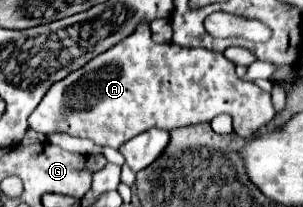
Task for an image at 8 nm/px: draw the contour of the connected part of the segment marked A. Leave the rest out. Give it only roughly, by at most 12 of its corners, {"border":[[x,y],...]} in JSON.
{"border":[[150,23],[54,83],[30,129],[118,149],[228,113],[248,139],[270,95],[222,53]]}

